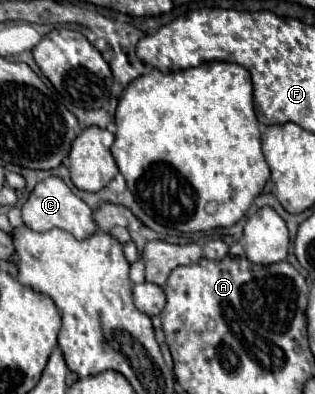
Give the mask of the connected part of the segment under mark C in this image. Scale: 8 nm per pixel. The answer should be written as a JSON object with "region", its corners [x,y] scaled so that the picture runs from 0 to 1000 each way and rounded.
{"region":[[[149,449],[130,464],[117,464],[111,480],[92,490],[86,510],[67,520],[67,546],[73,546],[79,571],[124,591],[187,576],[187,581],[238,596],[238,607],[276,607],[283,596],[295,596],[308,586],[289,530],[187,449]]]}

